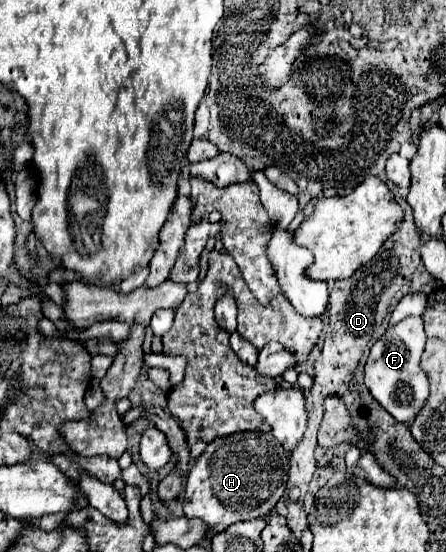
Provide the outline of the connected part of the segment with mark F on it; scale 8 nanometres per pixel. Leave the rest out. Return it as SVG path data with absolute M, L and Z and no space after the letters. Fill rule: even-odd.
M407 317L395 327L389 327L385 335L371 347L365 363L365 385L371 395L387 409L399 423L411 425L417 413L427 405L429 379L421 369L421 355L425 349L425 329L421 317Z

